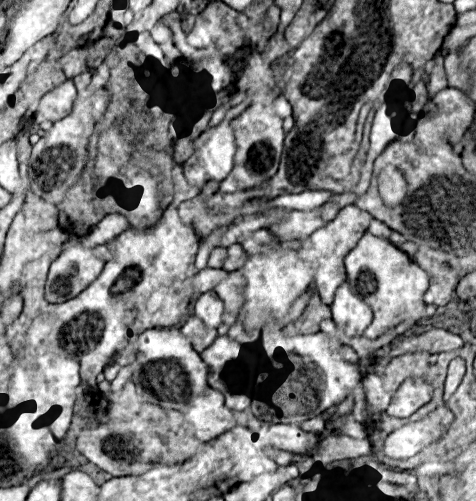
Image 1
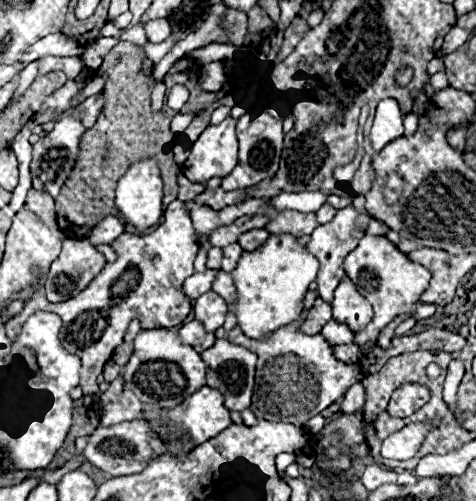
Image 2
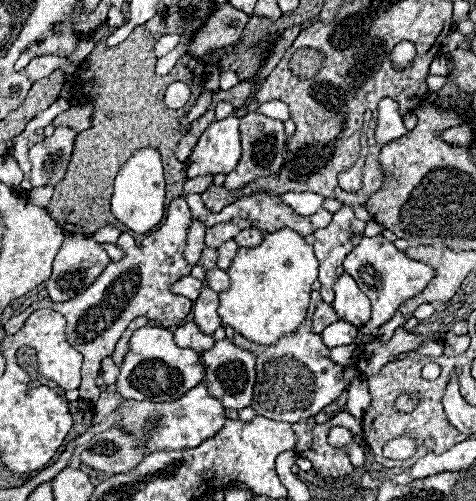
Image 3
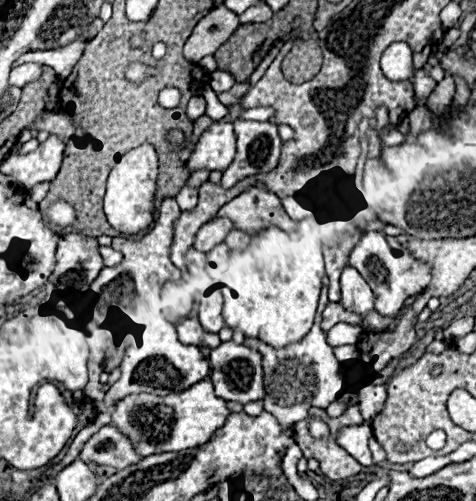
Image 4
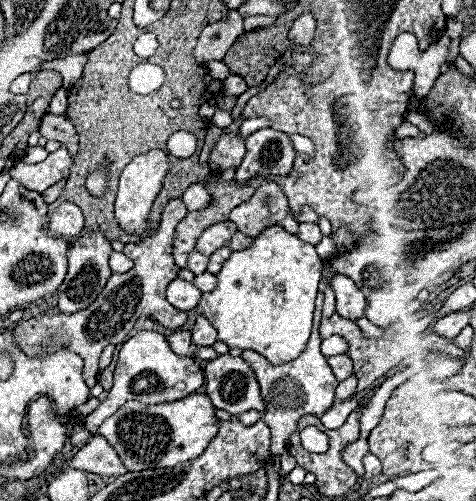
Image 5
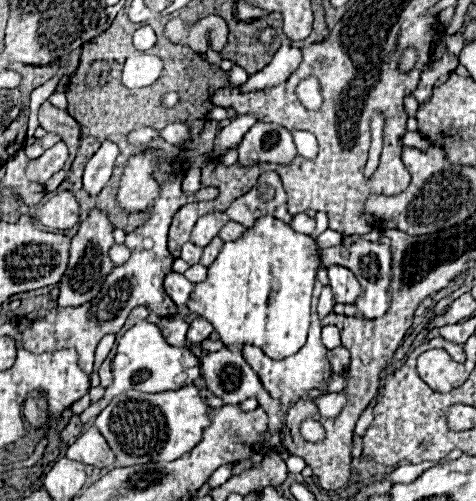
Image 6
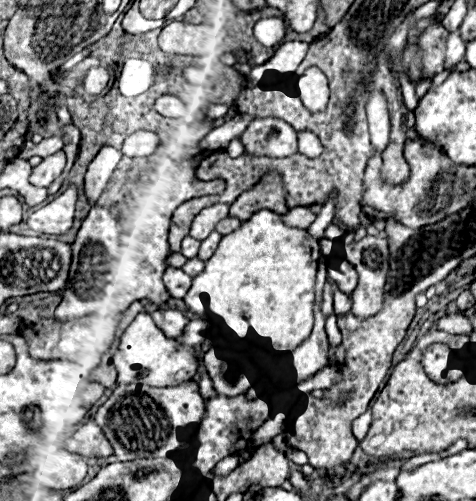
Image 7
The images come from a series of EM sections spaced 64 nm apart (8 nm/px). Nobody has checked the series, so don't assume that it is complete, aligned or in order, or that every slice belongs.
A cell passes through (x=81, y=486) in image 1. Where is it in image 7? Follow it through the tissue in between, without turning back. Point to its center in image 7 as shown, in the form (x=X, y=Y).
(x=67, y=469)

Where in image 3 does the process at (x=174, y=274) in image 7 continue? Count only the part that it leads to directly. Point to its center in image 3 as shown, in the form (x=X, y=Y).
(x=189, y=287)

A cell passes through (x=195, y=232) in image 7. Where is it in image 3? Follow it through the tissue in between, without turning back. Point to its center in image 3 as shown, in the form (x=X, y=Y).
(x=216, y=235)

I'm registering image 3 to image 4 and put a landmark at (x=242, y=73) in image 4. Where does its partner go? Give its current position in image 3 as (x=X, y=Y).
(x=249, y=70)

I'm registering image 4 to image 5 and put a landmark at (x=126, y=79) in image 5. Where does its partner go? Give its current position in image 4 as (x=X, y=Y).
(x=117, y=74)

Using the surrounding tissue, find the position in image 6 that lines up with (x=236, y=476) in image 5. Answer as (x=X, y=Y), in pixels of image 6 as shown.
(x=234, y=468)

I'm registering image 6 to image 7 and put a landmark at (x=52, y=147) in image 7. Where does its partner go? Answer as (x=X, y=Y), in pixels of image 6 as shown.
(x=54, y=141)

